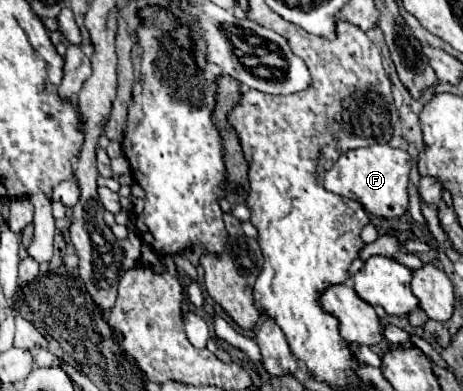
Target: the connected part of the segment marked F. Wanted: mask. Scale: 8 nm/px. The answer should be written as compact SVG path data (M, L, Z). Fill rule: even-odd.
M385 145L351 149L339 157L339 161L325 171L325 187L331 193L345 195L363 205L363 209L371 215L395 219L407 211L407 181L411 171L411 157L407 151L393 149Z

